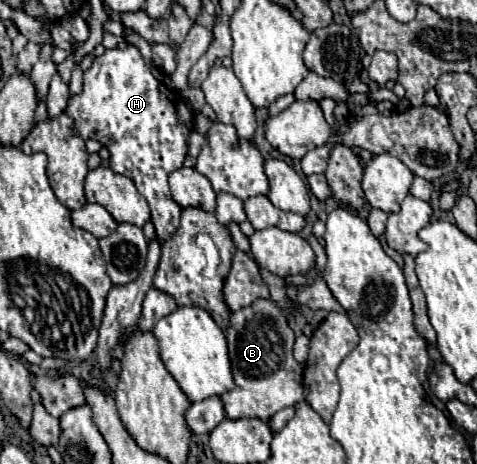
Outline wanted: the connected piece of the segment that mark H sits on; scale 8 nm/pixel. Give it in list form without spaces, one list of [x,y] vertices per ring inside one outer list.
[[[128,45],[126,49],[106,49],[104,55],[96,57],[96,59],[92,61],[92,67],[84,73],[84,91],[82,91],[80,95],[70,97],[70,103],[68,103],[68,107],[66,107],[66,113],[74,119],[76,133],[82,135],[84,139],[96,139],[96,141],[100,141],[104,147],[108,147],[108,151],[110,151],[110,169],[116,171],[116,173],[122,173],[122,175],[130,177],[130,179],[136,183],[138,191],[146,197],[146,201],[148,201],[148,205],[150,205],[150,211],[152,211],[152,223],[154,223],[154,227],[156,227],[156,235],[158,235],[158,239],[164,239],[164,241],[166,241],[166,239],[178,229],[178,223],[180,223],[180,211],[182,211],[182,207],[178,207],[178,203],[176,203],[176,201],[172,199],[172,195],[170,195],[170,189],[168,189],[168,175],[170,175],[174,169],[180,169],[180,167],[182,167],[184,157],[186,157],[186,151],[188,151],[188,149],[186,149],[186,139],[188,139],[190,131],[194,129],[192,115],[190,115],[188,111],[184,111],[184,115],[180,115],[178,109],[176,109],[176,101],[178,101],[178,95],[176,95],[170,87],[166,87],[162,81],[158,81],[158,79],[150,73],[150,67],[144,63],[140,51],[138,51],[134,45]]]

